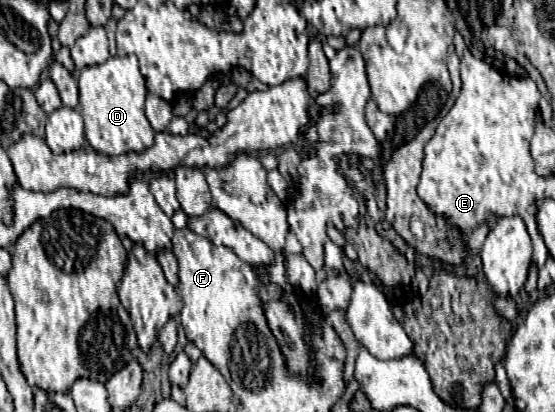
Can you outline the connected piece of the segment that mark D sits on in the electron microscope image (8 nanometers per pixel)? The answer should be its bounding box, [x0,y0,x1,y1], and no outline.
[79,55,155,155]

